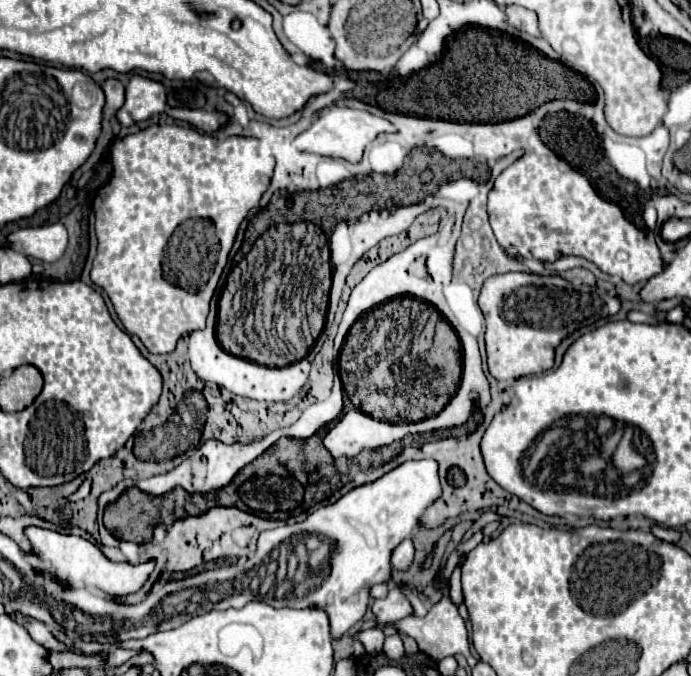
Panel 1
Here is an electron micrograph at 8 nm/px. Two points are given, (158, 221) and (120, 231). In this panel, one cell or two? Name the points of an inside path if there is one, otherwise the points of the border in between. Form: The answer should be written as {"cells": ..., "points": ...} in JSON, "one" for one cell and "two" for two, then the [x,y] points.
{"cells":"one","points":[[137,226]]}

